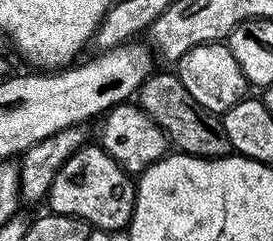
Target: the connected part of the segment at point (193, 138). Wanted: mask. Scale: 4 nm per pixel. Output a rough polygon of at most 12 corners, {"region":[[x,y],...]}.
{"region":[[152,73],[137,91],[144,112],[180,152],[230,153],[222,119],[176,73]]}

